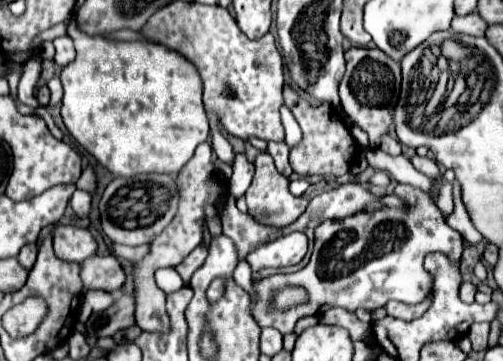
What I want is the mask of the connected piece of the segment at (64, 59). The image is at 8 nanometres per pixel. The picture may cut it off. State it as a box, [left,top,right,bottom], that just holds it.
[53,36,75,66]

